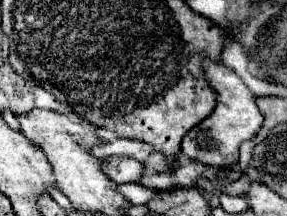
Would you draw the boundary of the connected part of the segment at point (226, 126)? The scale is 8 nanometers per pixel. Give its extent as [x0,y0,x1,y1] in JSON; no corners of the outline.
[182,58,264,168]

